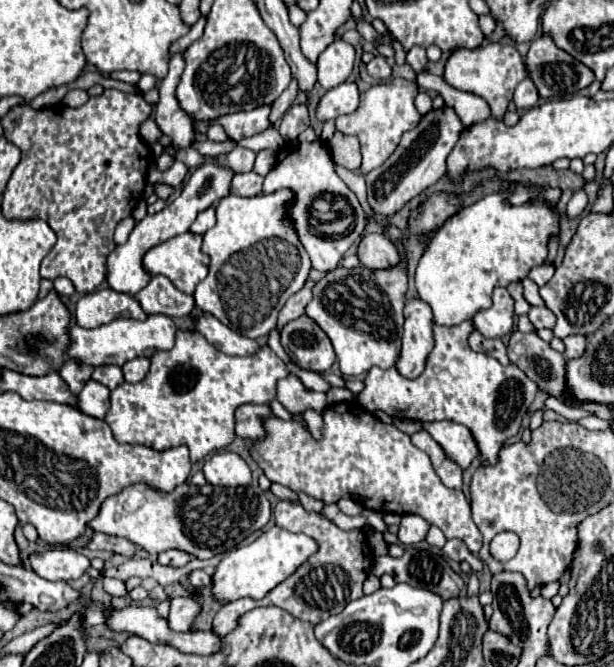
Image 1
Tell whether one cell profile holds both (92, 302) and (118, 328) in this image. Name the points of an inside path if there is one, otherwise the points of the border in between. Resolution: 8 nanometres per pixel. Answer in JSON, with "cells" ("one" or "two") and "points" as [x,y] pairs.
{"cells":"two","points":[[77,324],[85,329],[94,329],[99,327],[99,325],[110,323],[113,319],[131,318],[145,321],[148,316]]}

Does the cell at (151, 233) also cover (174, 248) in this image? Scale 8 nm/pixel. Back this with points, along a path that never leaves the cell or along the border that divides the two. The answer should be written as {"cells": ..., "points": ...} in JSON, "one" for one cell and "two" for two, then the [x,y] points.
{"cells":"two","points":[[152,276],[143,267],[145,253],[149,249],[177,235],[188,232]]}

